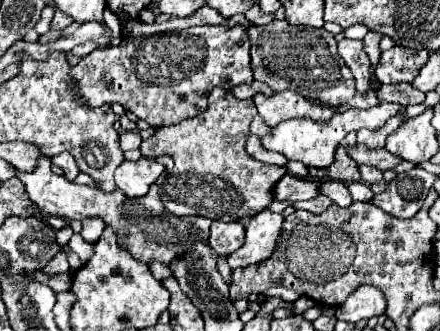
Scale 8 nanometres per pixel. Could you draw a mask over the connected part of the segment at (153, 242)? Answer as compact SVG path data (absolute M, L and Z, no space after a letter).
M40 155L40 163L36 163L36 171L24 173L16 171L16 177L26 185L26 193L32 203L38 205L38 209L46 215L56 215L62 219L84 219L84 217L102 217L106 225L112 225L116 233L120 233L120 241L126 245L126 249L144 263L150 263L152 259L158 259L164 265L170 265L172 259L186 253L190 249L188 243L192 243L194 233L192 227L198 227L204 231L204 239L208 239L210 219L206 217L174 217L168 213L160 201L158 187L152 185L150 193L140 199L128 199L122 195L122 191L100 191L88 185L76 185L62 175L52 173L52 161L48 155Z

